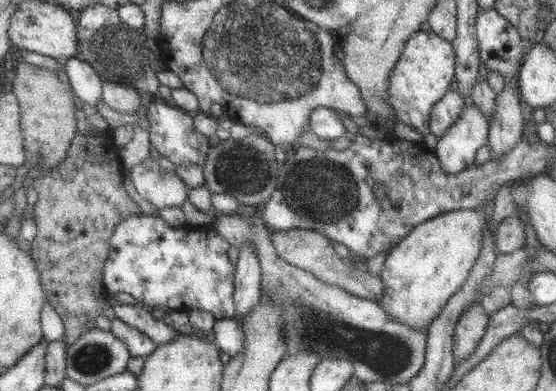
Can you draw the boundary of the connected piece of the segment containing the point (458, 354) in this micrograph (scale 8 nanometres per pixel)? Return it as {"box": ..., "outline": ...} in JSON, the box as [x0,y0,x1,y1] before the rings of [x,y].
{"box":[452,303,488,364],"outline":[[[480,303],[466,307],[456,321],[453,332],[452,355],[455,364],[475,354],[477,343],[485,335],[488,315]]]}

